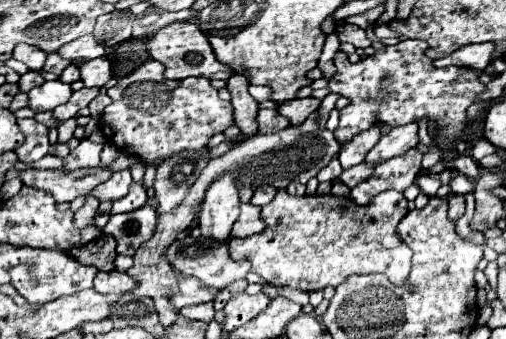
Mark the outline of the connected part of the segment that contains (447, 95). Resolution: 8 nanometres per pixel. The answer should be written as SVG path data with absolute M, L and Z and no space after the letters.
M401 40L395 46L385 46L373 56L351 64L347 54L337 52L335 58L337 74L329 82L329 90L349 98L349 106L343 108L335 138L339 142L351 140L355 134L369 130L373 124L387 124L391 128L431 120L437 124L435 144L443 150L451 148L463 134L467 124L467 108L485 92L485 84L471 70L449 66L435 68L433 60L425 56L421 40Z

